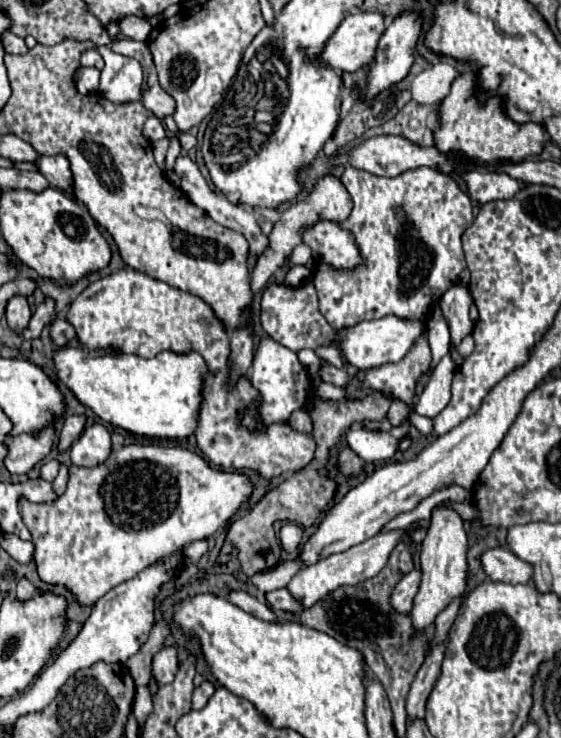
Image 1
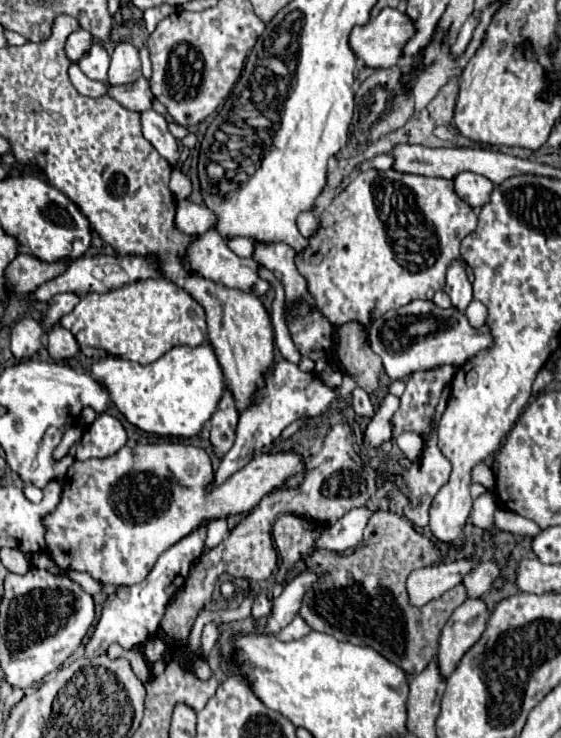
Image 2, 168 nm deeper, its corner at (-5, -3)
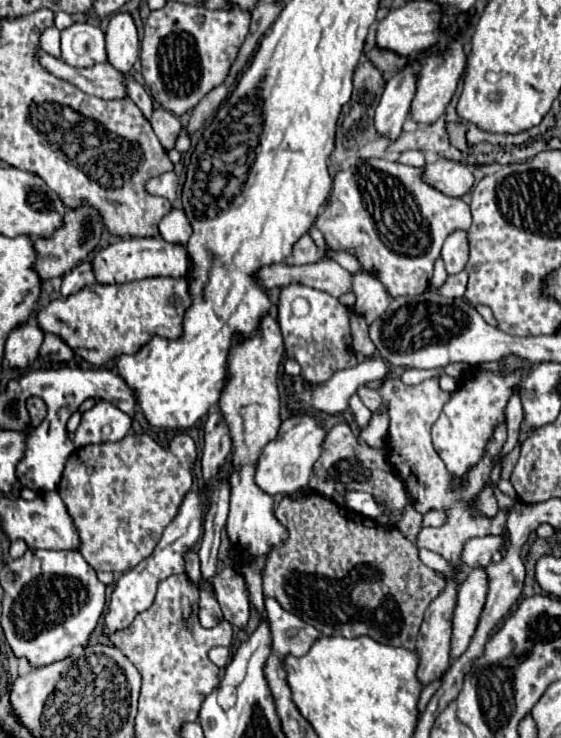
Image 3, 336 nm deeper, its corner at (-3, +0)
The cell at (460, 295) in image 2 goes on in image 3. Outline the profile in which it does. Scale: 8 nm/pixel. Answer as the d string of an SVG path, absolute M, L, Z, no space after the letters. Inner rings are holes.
M455 230L455 234L449 234L441 256L445 260L445 268L449 274L457 274L465 268L469 260L469 242L467 242L467 230Z

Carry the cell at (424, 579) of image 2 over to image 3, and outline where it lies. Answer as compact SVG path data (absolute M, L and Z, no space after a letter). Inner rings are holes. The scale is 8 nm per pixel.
M483 536L483 538L471 538L465 548L461 562L467 568L477 568L477 566L489 566L491 556L505 546L505 536Z

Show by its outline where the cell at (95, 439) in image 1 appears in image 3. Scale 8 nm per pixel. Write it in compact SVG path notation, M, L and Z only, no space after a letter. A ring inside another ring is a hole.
M97 402L81 418L79 428L73 434L77 448L99 442L117 442L131 428L131 418L111 402Z

